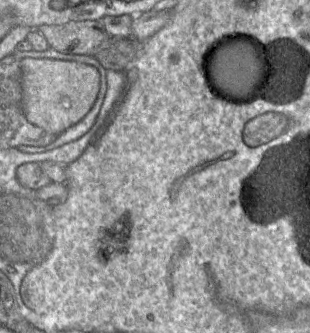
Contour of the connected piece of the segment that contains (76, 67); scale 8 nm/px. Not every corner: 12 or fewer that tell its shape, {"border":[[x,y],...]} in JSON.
{"border":[[24,58],[22,108],[58,135],[100,90],[90,65]]}

